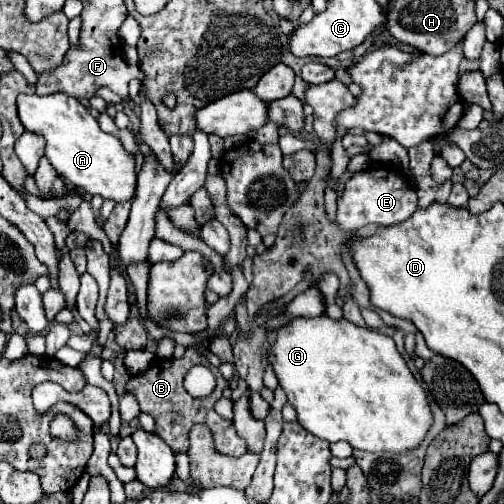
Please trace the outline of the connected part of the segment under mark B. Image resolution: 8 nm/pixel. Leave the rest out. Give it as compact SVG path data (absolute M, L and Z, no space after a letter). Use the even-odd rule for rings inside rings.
M192 347L186 349L184 357L182 359L160 359L154 363L154 367L146 369L144 373L138 373L138 375L132 375L126 389L136 395L138 403L140 403L140 409L154 415L156 419L156 435L162 437L174 451L186 451L188 449L188 431L192 425L196 423L206 423L212 433L214 433L214 447L220 451L220 453L226 453L226 455L242 455L246 451L246 445L244 441L236 435L234 427L230 421L222 419L216 411L214 411L214 401L222 395L222 389L226 387L226 381L224 377L220 375L218 367L212 367L208 363L206 357L198 355ZM194 365L204 365L208 367L214 377L216 377L216 389L208 395L208 397L202 397L202 399L196 399L192 397L186 389L184 389L184 375L194 367Z

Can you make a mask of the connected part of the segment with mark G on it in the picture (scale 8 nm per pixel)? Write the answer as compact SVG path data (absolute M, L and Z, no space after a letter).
M326 313L318 317L286 319L284 325L274 329L268 365L274 369L280 387L286 391L290 405L296 409L298 421L304 423L304 429L330 443L348 441L352 447L364 451L406 453L422 443L432 425L426 393L398 353L394 339L374 329L362 329L348 319L336 321Z

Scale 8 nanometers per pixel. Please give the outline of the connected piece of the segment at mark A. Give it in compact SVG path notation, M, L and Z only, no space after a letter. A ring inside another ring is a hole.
M66 93L54 95L18 95L18 117L26 131L46 139L46 157L58 175L86 193L114 199L116 203L132 197L136 187L136 171L132 155L122 147L120 139L104 133L90 111Z

